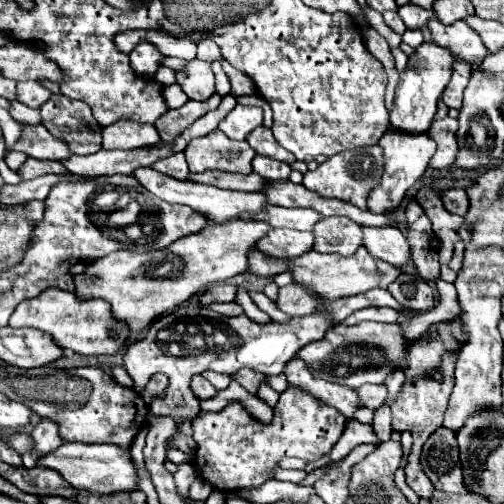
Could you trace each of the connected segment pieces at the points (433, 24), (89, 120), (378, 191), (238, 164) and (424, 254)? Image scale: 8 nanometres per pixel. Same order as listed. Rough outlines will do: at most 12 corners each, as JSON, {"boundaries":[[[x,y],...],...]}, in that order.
{"boundaries":[[[431,18],[437,46],[459,60],[481,64],[487,56],[479,34],[465,22],[443,26]],[[51,94],[41,124],[71,146],[95,154],[101,126],[81,100]],[[389,130],[379,140],[385,168],[367,198],[389,214],[425,174],[435,142]],[[221,130],[189,142],[191,172],[251,174],[257,152]],[[415,198],[407,204],[407,242],[425,282],[439,278],[441,242]]]}

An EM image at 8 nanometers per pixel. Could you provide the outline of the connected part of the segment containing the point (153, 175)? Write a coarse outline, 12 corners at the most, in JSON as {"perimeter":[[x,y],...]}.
{"perimeter":[[153,168],[133,176],[171,204],[191,206],[213,222],[267,206],[261,192],[181,182]]}

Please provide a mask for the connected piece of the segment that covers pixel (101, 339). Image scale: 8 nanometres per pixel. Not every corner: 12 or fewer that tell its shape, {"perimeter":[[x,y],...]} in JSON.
{"perimeter":[[43,290],[11,328],[37,328],[79,354],[117,354],[131,338],[105,300]]}

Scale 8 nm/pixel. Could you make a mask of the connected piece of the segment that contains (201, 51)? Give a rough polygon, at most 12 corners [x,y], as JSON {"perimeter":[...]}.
{"perimeter":[[203,38],[197,44],[197,58],[205,62],[223,60],[219,46]]}

